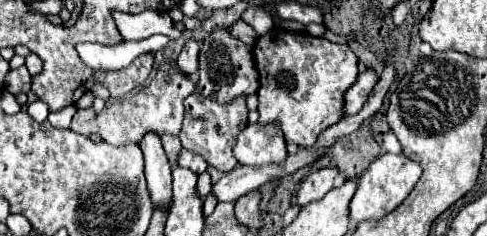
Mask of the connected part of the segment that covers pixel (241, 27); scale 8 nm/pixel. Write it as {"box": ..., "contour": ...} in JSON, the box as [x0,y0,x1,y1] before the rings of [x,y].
{"box":[232,20,258,46],"contour":[[[238,20],[238,22],[232,24],[232,36],[240,38],[240,40],[242,40],[244,44],[248,44],[248,46],[256,44],[256,38],[258,38],[258,34],[256,34],[246,22],[242,22],[242,20]]]}

